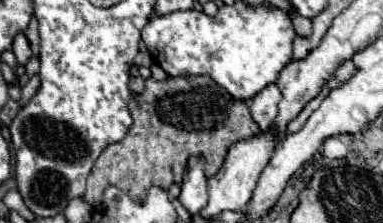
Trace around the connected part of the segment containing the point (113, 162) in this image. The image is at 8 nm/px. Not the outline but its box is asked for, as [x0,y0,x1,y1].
[84,77,260,207]

